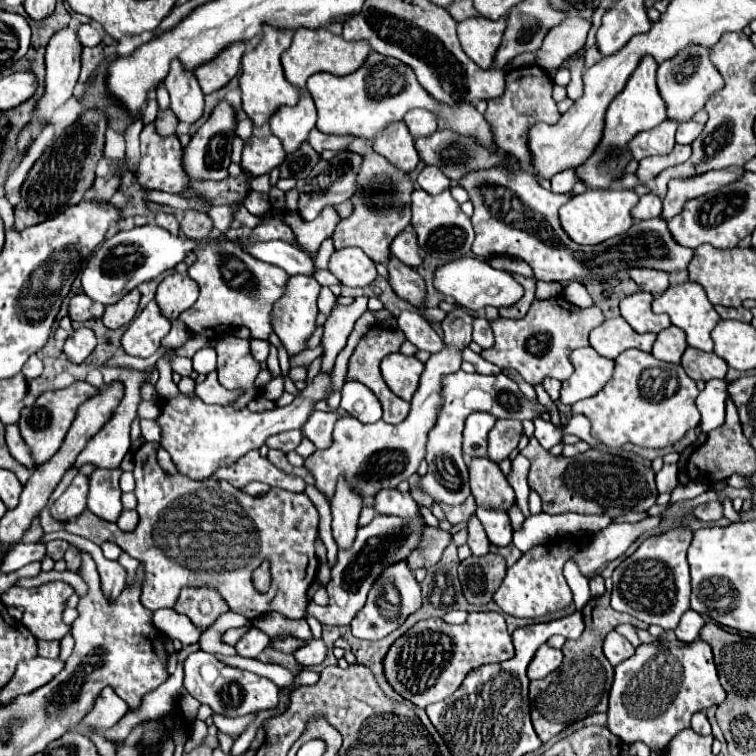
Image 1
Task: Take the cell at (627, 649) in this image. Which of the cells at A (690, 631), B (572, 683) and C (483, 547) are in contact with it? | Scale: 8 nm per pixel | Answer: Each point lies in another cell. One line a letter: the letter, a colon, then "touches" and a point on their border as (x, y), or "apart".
A: apart
B: touches (602, 648)
C: apart

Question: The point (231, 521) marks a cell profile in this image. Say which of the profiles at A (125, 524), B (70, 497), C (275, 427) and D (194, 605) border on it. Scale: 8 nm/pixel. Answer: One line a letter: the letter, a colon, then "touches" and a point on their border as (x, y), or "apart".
A: touches (130, 530)
B: touches (76, 516)
C: touches (192, 478)
D: touches (206, 587)

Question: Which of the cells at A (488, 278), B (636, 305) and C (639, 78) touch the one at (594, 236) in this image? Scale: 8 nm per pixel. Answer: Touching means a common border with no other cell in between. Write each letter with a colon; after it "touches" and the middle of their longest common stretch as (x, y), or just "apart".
A: apart
B: apart
C: touches (602, 189)

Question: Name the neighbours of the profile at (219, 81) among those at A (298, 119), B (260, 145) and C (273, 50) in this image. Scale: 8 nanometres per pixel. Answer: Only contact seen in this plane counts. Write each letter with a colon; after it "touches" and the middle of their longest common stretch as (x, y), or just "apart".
A: apart
B: apart
C: touches (241, 59)

